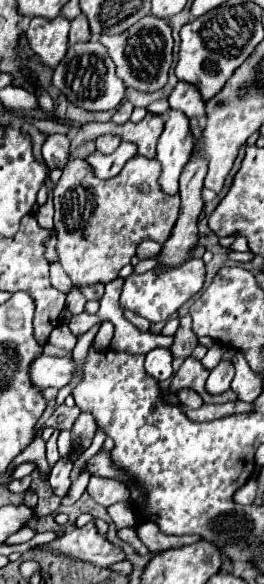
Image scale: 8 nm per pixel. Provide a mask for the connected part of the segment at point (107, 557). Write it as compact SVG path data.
M89 521L85 527L81 529L73 529L67 531L61 539L49 543L49 545L41 545L41 549L55 549L61 551L65 555L71 555L75 559L93 563L93 565L113 565L117 561L125 561L125 553L115 547L113 543L109 543L105 539L105 535L101 535L95 527L95 521Z

